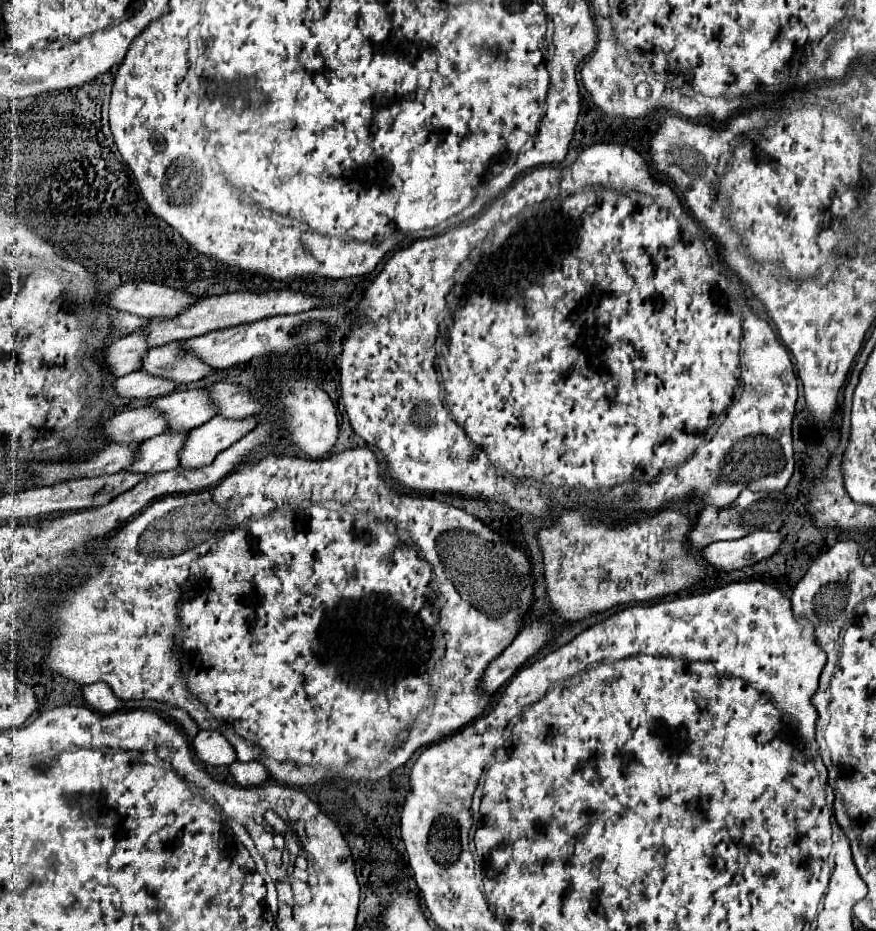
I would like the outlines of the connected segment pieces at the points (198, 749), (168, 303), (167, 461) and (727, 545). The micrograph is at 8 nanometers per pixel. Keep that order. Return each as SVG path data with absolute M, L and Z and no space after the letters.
M201 730L195 738L193 738L193 748L195 754L201 762L205 764L213 764L213 766L231 766L237 756L235 750L231 748L231 744L227 742L227 738L221 732L207 732Z
M151 282L141 284L125 284L109 294L109 302L113 308L131 312L143 318L159 318L173 320L179 312L185 312L187 306L197 302L199 298L187 294L183 290L175 290L169 286L159 286Z
M163 432L151 440L141 442L139 458L127 470L157 474L163 470L179 468L179 452L187 436L189 432Z
M759 530L739 540L713 542L703 550L703 558L719 570L737 570L773 556L781 544L783 536L779 532Z

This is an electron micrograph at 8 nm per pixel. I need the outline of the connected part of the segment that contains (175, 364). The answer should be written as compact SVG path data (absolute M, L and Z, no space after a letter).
M181 342L151 348L143 358L141 370L153 376L175 380L177 384L195 382L215 372L215 368L211 368L209 364L203 364L203 360L199 360L195 354L187 352Z

